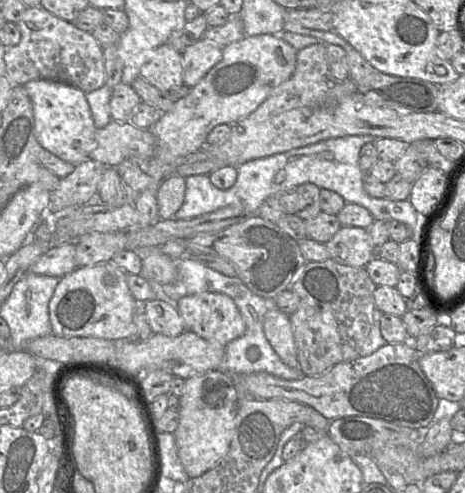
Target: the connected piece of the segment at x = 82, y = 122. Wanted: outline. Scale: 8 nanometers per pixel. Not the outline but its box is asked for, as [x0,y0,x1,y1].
[23,80,96,165]

